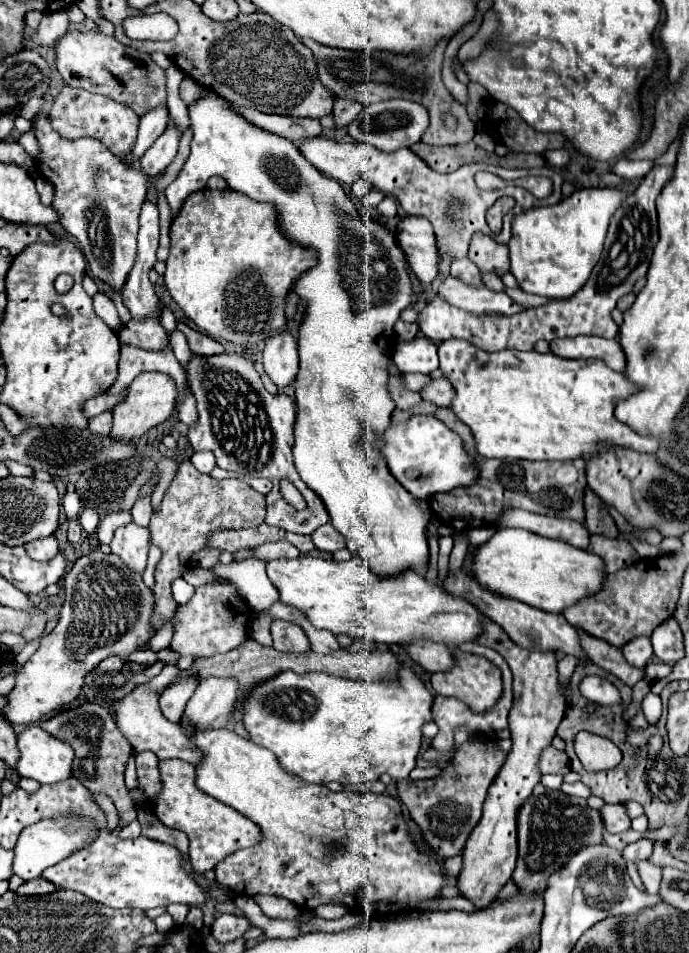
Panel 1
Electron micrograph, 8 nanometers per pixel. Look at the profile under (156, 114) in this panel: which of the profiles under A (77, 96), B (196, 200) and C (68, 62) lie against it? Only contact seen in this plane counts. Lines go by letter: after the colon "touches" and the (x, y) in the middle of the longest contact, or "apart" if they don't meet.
A: touches (135, 140)
B: apart
C: touches (152, 107)

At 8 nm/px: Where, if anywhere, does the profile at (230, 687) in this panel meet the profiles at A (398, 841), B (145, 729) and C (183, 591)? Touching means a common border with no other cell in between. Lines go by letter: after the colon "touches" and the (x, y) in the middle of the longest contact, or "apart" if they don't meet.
A: touches (208, 729)
B: touches (183, 729)
C: apart

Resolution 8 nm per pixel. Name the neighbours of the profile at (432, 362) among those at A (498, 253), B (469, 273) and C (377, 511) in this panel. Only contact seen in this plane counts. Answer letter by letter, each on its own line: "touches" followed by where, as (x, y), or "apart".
A: apart
B: apart
C: touches (390, 352)

